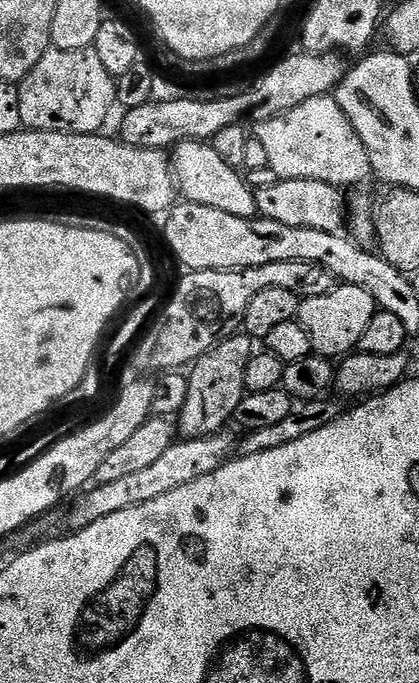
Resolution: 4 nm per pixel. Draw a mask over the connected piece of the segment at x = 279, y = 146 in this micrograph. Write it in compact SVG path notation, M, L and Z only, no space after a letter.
M335 95L310 98L310 102L302 102L302 106L294 106L294 110L273 120L259 121L255 128L254 138L266 149L268 167L274 170L278 180L310 178L347 190L373 179L370 154L354 130L352 118L343 113Z

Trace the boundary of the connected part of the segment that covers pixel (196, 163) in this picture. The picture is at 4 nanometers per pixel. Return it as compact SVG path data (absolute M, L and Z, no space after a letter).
M187 140L176 145L170 159L172 179L176 181L177 193L187 203L214 206L214 210L226 210L226 214L234 214L234 218L257 219L255 191L248 187L245 177L237 169L222 162L218 150L214 150L211 143Z

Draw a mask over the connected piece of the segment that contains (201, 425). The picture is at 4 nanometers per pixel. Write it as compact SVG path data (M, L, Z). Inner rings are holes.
M237 334L214 346L204 356L196 359L187 373L190 391L186 394L186 406L182 406L178 417L178 432L183 439L206 438L221 431L224 424L233 419L238 402L246 395L246 362L254 354L254 341L247 334Z

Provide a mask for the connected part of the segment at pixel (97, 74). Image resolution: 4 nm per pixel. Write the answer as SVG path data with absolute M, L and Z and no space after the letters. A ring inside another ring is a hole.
M94 46L74 51L48 48L46 54L39 59L38 65L20 81L17 92L20 125L23 129L32 132L97 135L103 129L101 127L105 124L112 108L115 109L117 105L115 77L106 70Z

